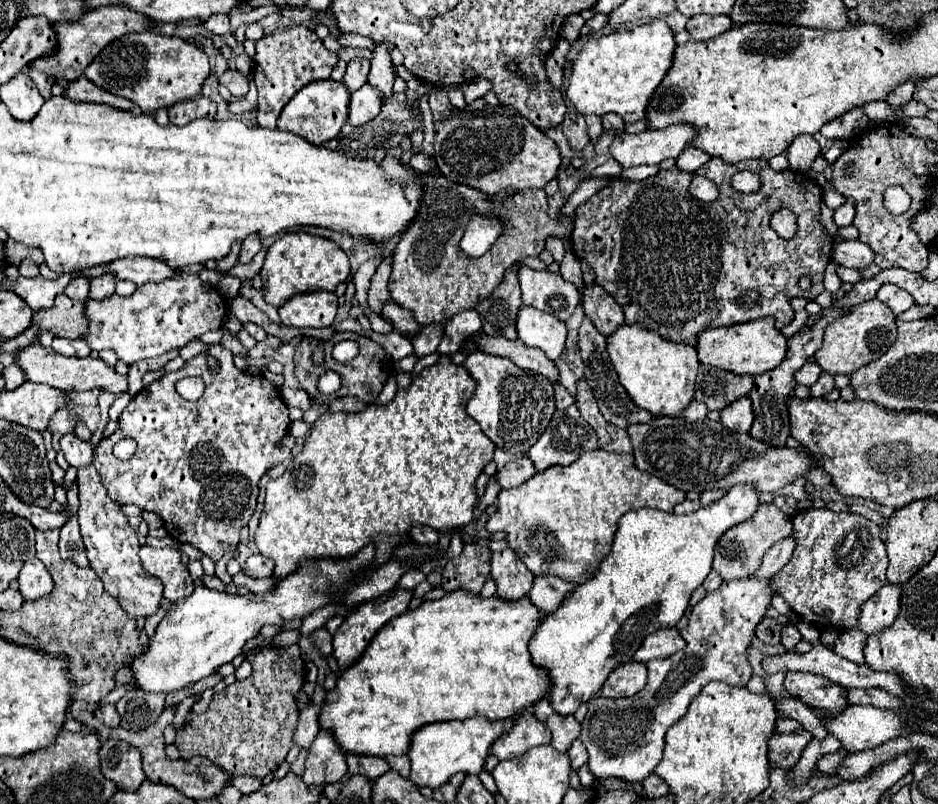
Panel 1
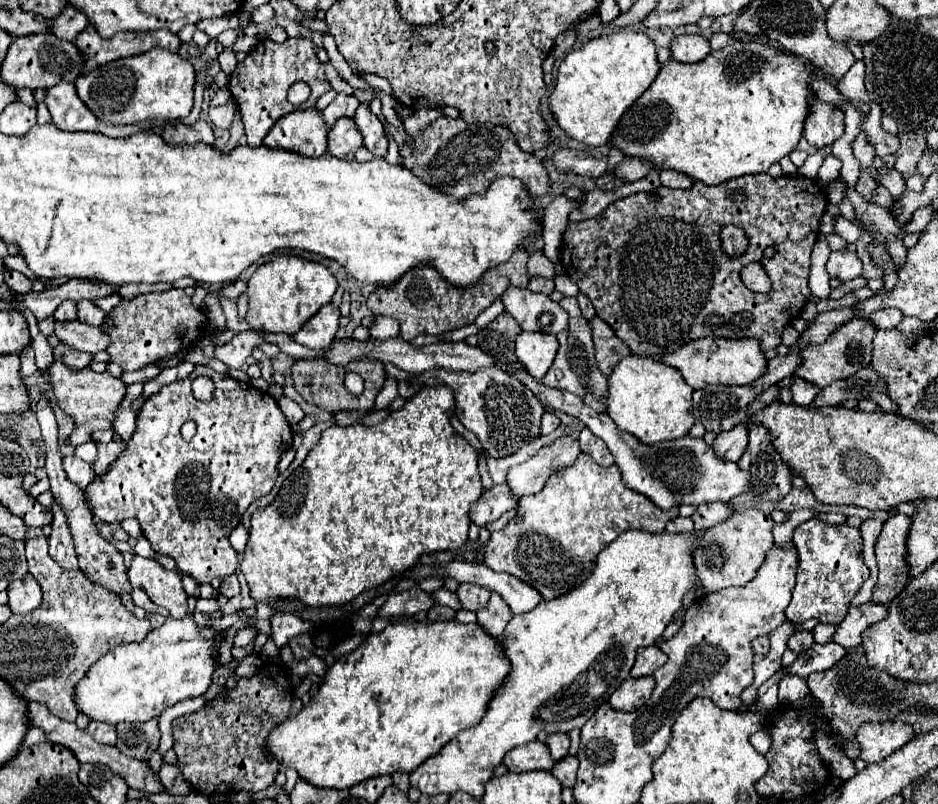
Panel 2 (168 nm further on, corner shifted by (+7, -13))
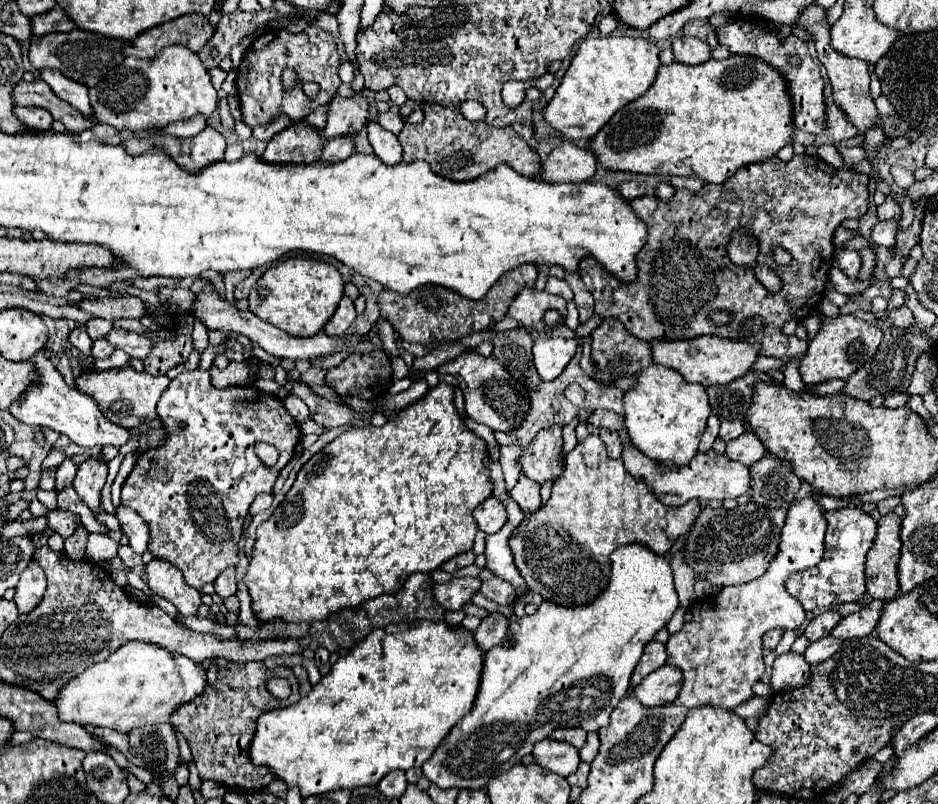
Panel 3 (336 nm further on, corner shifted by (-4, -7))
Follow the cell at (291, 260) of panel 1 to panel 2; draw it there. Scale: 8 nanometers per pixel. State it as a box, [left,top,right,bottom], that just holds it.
[246,254,338,334]

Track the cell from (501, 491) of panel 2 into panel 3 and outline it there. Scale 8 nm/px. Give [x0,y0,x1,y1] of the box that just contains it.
[473,496,507,534]

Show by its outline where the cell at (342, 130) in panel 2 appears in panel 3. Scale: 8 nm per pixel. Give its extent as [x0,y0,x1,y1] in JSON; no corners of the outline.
[321,136,355,164]

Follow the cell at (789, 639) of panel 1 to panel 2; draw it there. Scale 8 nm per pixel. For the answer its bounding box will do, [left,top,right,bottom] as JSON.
[788,632,814,654]

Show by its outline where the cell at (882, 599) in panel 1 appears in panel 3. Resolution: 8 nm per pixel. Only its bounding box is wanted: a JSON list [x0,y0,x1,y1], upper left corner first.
[831,600,883,640]

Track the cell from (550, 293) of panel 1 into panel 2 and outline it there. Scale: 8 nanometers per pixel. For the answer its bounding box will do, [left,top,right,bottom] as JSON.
[502,286,568,334]

